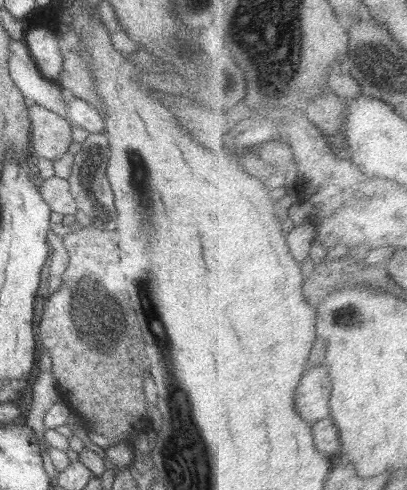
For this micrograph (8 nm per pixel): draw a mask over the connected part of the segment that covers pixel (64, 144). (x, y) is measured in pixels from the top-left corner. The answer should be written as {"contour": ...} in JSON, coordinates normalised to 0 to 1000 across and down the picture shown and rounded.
{"contour":[[[69,210],[69,239],[91,320],[130,329],[170,308],[179,292],[170,247],[86,210]]]}

